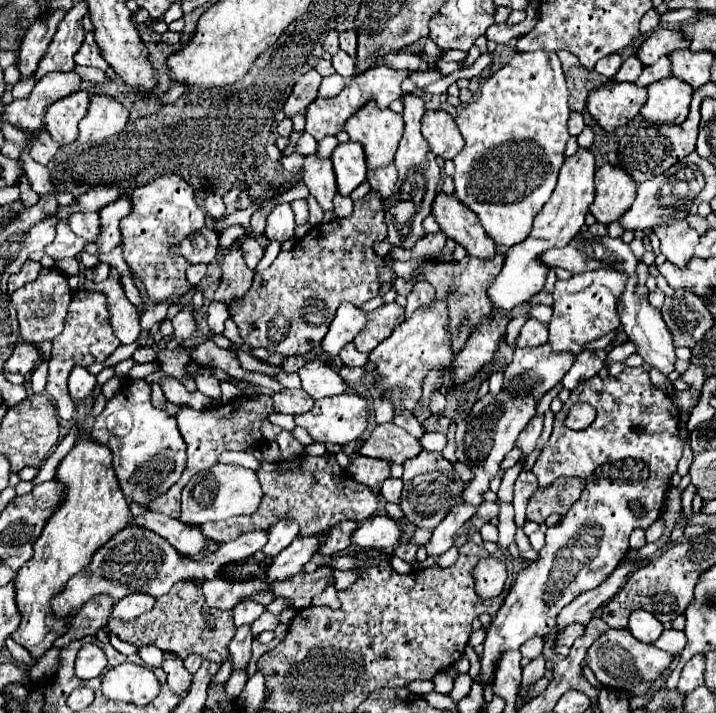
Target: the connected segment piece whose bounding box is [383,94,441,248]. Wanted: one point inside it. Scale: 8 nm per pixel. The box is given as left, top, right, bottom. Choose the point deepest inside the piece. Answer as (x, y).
(417, 172)

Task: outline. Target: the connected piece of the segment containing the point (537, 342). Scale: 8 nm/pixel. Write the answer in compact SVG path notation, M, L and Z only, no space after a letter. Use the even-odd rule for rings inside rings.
M529 318L521 328L517 346L525 348L525 346L543 346L543 344L547 344L547 326L535 318Z

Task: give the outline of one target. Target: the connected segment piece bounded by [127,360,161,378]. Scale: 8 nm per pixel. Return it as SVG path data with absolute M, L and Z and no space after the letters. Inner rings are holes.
M155 360L155 362L147 362L147 364L135 364L131 370L129 370L129 378L145 378L145 376L149 376L149 374L153 374L157 368L159 368L161 364Z

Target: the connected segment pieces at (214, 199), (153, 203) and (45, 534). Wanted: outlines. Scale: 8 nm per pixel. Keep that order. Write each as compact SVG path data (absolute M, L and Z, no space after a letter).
M213 192L205 196L203 206L205 206L205 212L211 214L213 218L223 218L225 216L225 204L223 204L223 200L221 200L221 196L217 196Z
M163 176L131 192L131 212L121 220L121 248L131 272L143 282L151 302L167 302L185 296L191 288L185 276L187 258L171 256L171 246L205 228L205 212L195 202L193 188L179 176Z
M89 432L77 434L75 446L57 466L55 482L63 488L63 500L49 516L39 540L35 542L33 558L19 568L15 578L15 600L19 602L23 620L11 638L25 646L35 658L41 658L67 628L67 620L57 620L51 614L49 600L67 584L67 578L91 562L91 554L103 546L103 542L111 540L129 524L129 502L119 488L111 450L95 442Z

